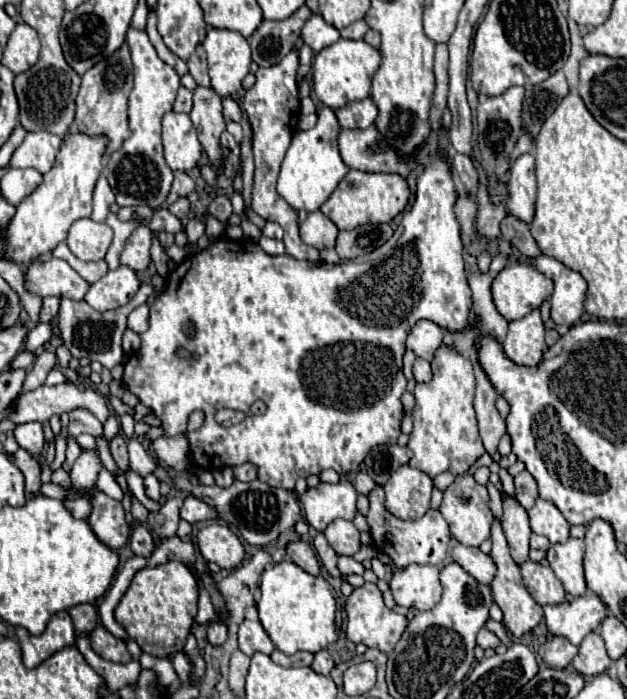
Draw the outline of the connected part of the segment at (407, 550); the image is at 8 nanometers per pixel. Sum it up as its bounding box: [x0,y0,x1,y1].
[368,487,452,567]

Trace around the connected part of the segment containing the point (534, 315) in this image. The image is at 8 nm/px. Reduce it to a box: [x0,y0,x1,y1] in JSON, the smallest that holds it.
[502,311,544,367]

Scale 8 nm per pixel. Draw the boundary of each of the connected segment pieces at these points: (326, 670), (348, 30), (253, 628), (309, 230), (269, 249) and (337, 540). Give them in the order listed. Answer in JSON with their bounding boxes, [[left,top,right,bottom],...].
[[312,649,334,675],[340,19,370,39],[238,621,274,655],[300,211,338,249],[258,235,284,255],[324,519,360,555]]

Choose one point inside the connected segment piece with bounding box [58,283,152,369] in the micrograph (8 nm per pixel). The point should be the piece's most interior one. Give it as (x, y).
(86, 332)

